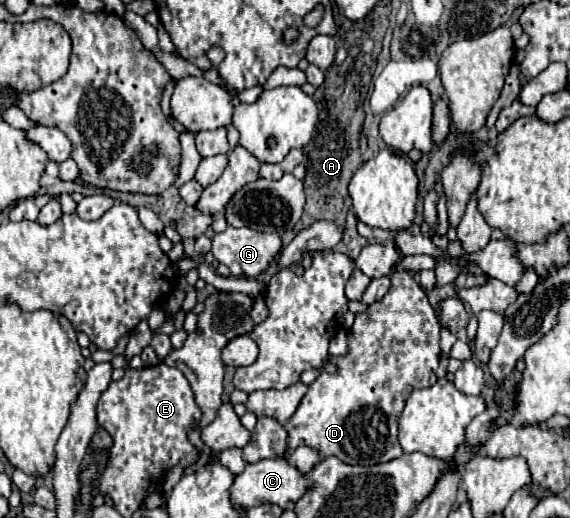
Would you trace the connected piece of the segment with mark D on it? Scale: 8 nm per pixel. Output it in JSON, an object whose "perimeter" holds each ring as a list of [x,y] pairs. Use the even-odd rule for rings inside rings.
{"perimeter":[[[399,271],[391,277],[391,289],[379,301],[367,307],[367,311],[355,315],[355,323],[347,333],[347,355],[329,357],[325,361],[335,365],[335,373],[327,373],[325,365],[319,369],[319,377],[309,385],[297,411],[287,421],[289,449],[307,445],[317,449],[323,457],[339,457],[347,465],[379,465],[403,455],[397,441],[397,425],[401,409],[413,389],[431,385],[431,377],[439,365],[439,333],[441,325],[433,307],[427,301],[425,291],[419,287],[415,275]]]}

